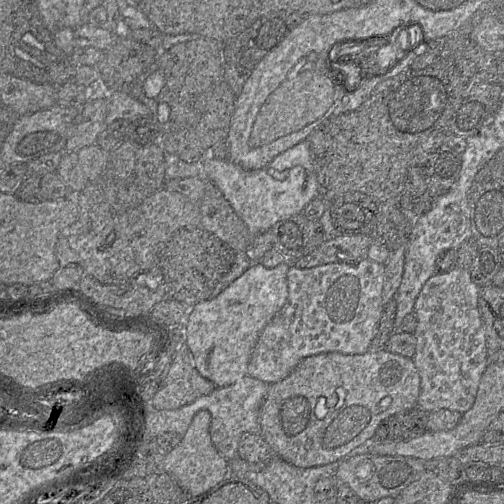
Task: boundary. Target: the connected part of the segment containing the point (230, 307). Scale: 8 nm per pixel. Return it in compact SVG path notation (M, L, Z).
M260 261L254 262L219 295L190 307L183 323L174 326L190 351L193 367L216 387L232 385L248 374L248 364L260 335L288 299L287 272L290 266L290 262L284 262L274 268L267 268Z

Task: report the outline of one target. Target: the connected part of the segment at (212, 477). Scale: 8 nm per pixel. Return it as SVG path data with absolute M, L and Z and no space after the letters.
M207 410L197 412L180 443L166 453L160 467L168 473L189 497L208 492L228 475L228 461L217 451L210 437L211 414Z

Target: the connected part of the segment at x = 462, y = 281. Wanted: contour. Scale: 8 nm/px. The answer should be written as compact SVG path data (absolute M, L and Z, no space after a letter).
M455 267L449 272L431 276L416 299L413 313L418 322L413 333L416 351L412 360L421 379L417 405L425 411L448 409L463 414L473 406L481 377L489 364L484 324L478 306L480 290L481 287L473 282L469 268Z

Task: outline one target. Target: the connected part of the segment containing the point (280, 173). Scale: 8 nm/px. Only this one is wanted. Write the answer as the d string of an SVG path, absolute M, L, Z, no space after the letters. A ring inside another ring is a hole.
M307 141L278 155L266 167L246 171L230 160L207 156L200 164L203 177L214 184L252 236L270 230L277 222L302 214L305 207L319 196L319 184Z

